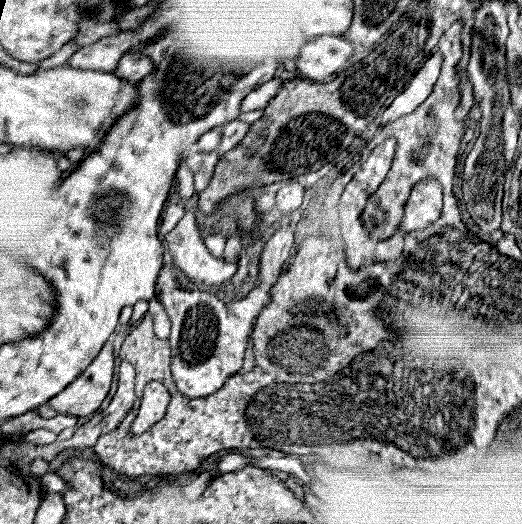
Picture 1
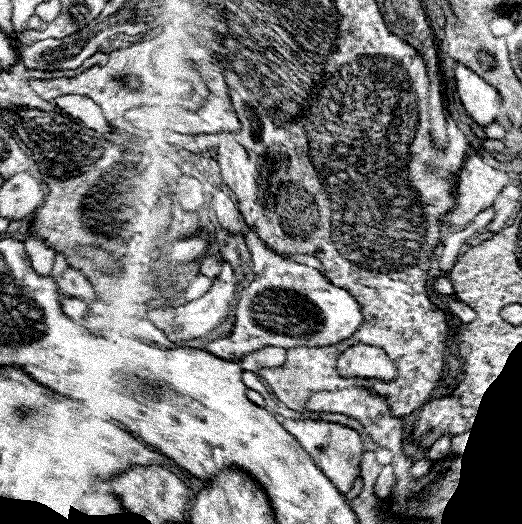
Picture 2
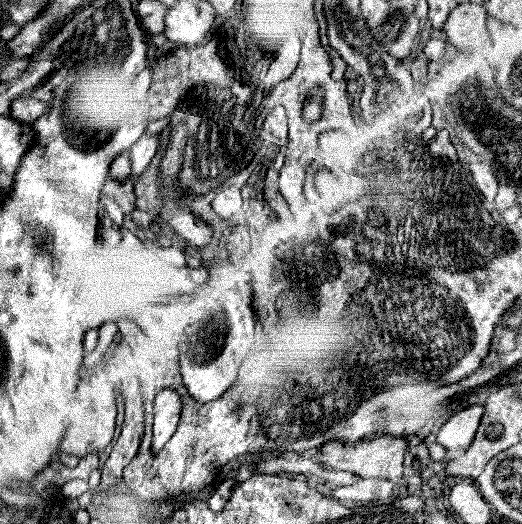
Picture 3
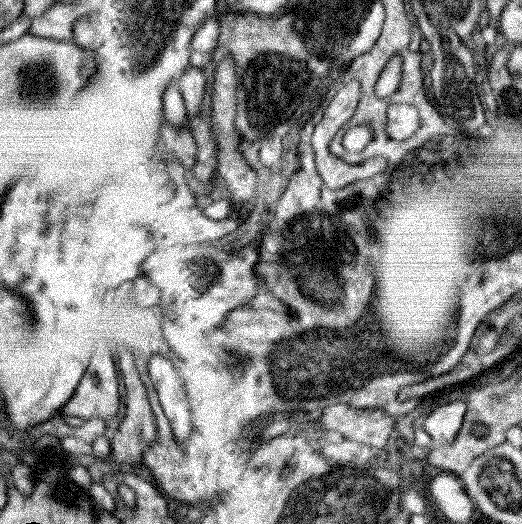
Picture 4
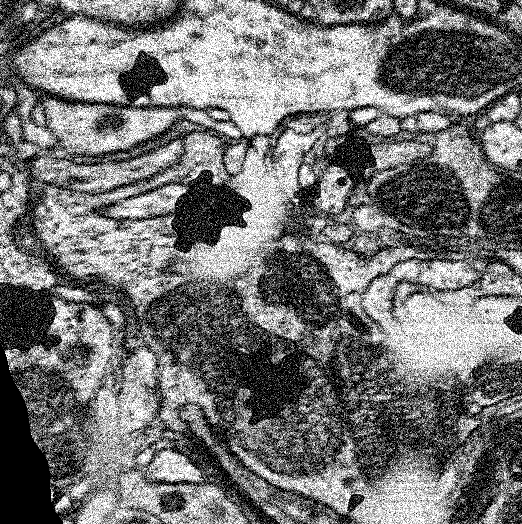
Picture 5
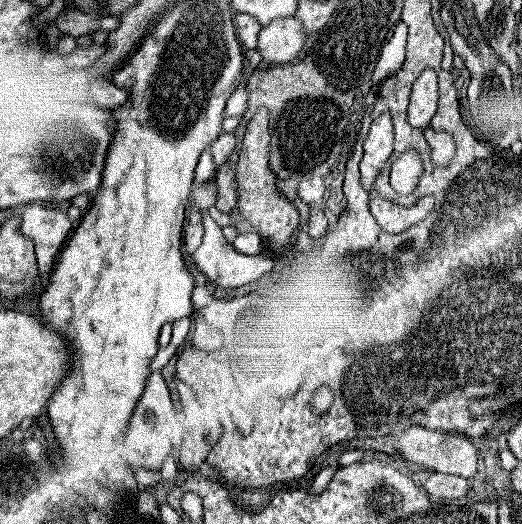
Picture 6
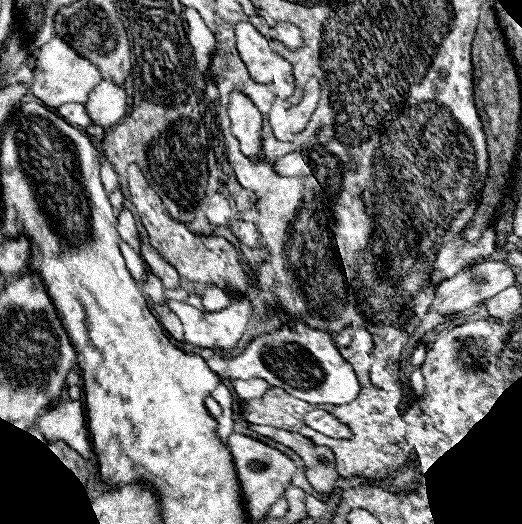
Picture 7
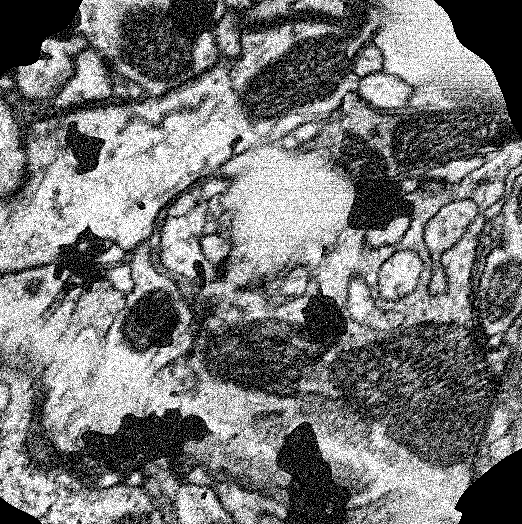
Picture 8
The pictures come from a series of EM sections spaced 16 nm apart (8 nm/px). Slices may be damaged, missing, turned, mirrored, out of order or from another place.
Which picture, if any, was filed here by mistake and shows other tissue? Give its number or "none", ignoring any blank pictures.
none

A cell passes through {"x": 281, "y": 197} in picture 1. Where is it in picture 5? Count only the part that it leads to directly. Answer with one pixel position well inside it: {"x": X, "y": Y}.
{"x": 365, "y": 218}

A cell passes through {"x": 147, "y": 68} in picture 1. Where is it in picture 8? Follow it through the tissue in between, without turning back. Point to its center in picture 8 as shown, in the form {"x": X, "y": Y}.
{"x": 227, "y": 33}

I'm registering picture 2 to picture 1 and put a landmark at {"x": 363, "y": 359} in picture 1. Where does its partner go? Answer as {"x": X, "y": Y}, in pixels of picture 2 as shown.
{"x": 314, "y": 155}

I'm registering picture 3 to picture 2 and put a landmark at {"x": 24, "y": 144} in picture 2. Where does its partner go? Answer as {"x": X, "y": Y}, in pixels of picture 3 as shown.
{"x": 244, "y": 2}

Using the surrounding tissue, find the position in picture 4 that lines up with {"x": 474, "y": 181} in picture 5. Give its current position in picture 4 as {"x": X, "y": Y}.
{"x": 281, "y": 40}

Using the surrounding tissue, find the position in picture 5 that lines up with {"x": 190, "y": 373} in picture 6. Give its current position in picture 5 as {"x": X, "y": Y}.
{"x": 196, "y": 149}

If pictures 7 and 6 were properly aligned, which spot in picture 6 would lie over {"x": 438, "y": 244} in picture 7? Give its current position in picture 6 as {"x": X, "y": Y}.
{"x": 442, "y": 393}

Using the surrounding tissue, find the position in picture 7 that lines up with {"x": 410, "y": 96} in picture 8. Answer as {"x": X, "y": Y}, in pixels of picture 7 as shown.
{"x": 111, "y": 84}

